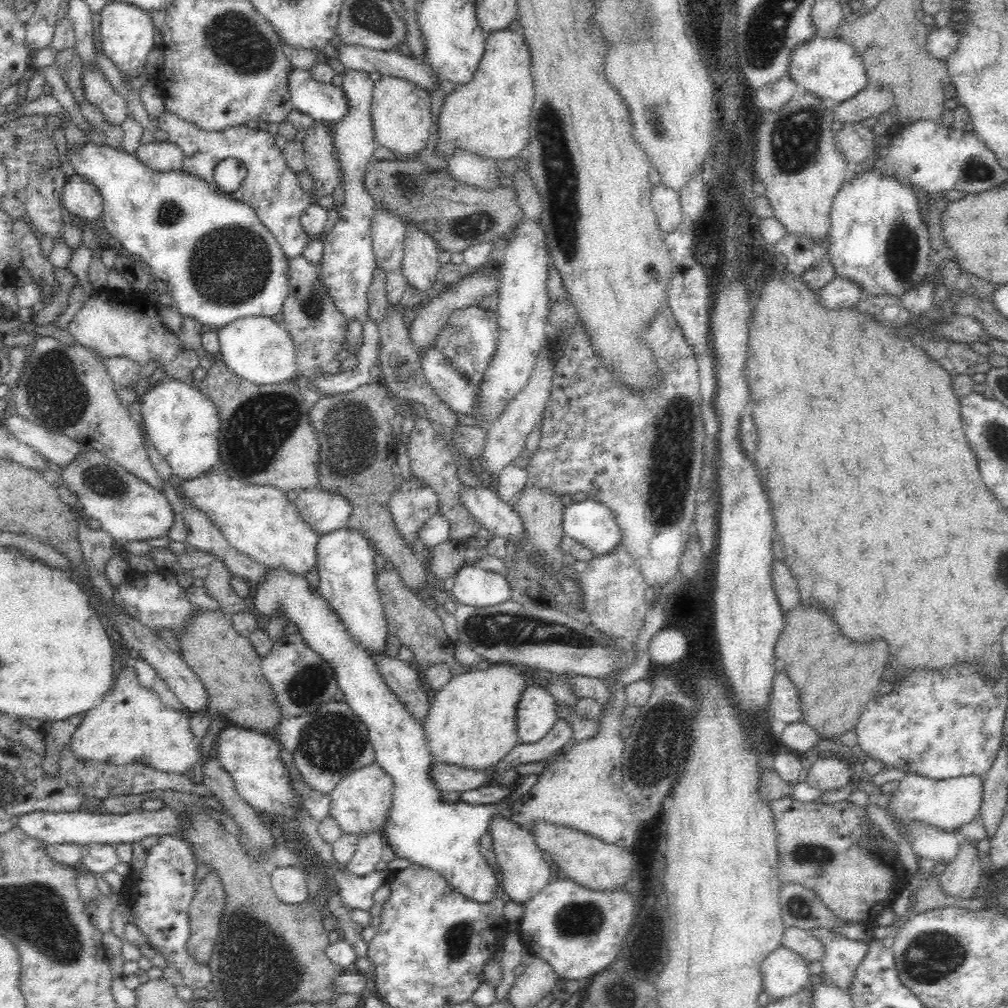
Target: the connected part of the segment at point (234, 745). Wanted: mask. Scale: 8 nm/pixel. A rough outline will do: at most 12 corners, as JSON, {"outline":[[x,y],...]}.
{"outline":[[233,724],[213,754],[252,809],[298,824],[274,738]]}

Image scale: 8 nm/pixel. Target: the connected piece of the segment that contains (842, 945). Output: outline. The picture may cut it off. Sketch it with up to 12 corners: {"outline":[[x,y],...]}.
{"outline":[[827,928],[808,931],[824,945],[827,980],[848,991],[870,940]]}

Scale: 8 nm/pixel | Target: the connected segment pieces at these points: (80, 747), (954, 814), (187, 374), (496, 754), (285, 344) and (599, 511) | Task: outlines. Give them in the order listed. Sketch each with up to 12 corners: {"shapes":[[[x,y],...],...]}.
{"shapes":[[[129,663],[84,713],[84,761],[182,775],[201,758],[186,711]],[[907,774],[886,810],[895,824],[954,832],[976,819],[980,776]],[[100,292],[66,330],[99,356],[198,386],[206,360],[180,349],[158,306]],[[452,676],[421,721],[434,764],[490,772],[518,744],[528,678]],[[272,317],[216,332],[216,357],[257,385],[296,381],[292,338]],[[593,497],[566,506],[563,531],[595,556],[621,542]]]}

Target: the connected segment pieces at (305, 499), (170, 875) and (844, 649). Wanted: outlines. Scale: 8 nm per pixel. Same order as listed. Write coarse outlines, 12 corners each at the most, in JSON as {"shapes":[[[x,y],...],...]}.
{"shapes":[[[320,488],[297,492],[304,522],[319,535],[346,528],[350,503]],[[162,835],[122,898],[137,926],[193,990],[212,980],[186,951],[197,867]],[[796,608],[775,644],[801,721],[820,740],[855,728],[888,644],[852,644]]]}

